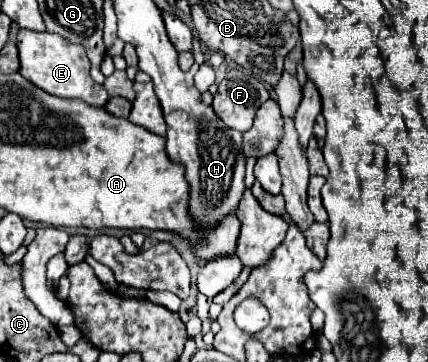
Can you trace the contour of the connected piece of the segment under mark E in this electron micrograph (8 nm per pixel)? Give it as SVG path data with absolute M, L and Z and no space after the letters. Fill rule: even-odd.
M19 30L17 36L19 56L21 56L21 76L25 76L31 84L39 86L47 94L59 98L79 98L91 106L105 106L109 94L103 86L95 84L89 76L89 58L83 46L75 46L71 42L63 42L61 36L51 32L31 32Z

